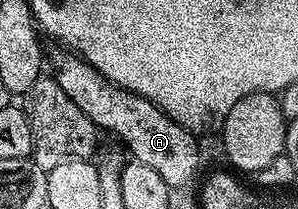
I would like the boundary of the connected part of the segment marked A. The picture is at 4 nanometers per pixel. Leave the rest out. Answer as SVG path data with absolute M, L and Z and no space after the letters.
M67 51L56 52L60 53L54 54L53 57L51 54L50 57L51 76L56 78L58 87L62 87L62 91L66 91L70 99L74 99L75 105L82 110L82 115L86 115L86 119L90 119L90 123L94 123L97 130L104 132L105 129L106 132L113 133L132 152L131 156L135 160L146 163L146 167L154 167L154 171L158 171L158 175L162 175L162 179L166 179L166 183L173 190L180 189L195 179L196 172L200 169L200 149L196 146L197 138L193 134L183 129L178 123L174 123L174 119L170 119L170 115L163 113L154 103L150 103L150 99L125 89L119 89L113 81L105 79L84 58Z

